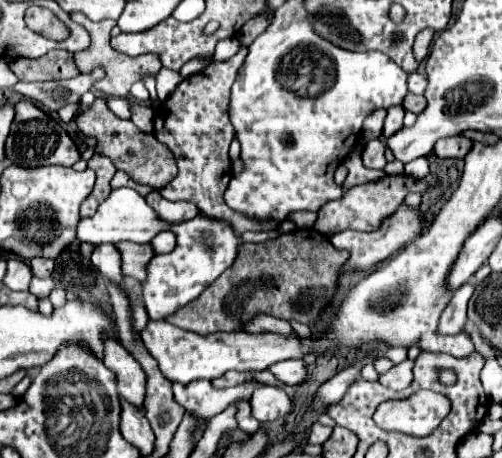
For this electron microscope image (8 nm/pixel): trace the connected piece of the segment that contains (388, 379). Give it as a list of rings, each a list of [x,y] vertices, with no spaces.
[[[407,359],[399,365],[395,365],[391,371],[387,371],[385,375],[379,377],[379,381],[387,387],[387,389],[393,389],[393,391],[403,391],[411,385],[413,381],[413,361]]]

